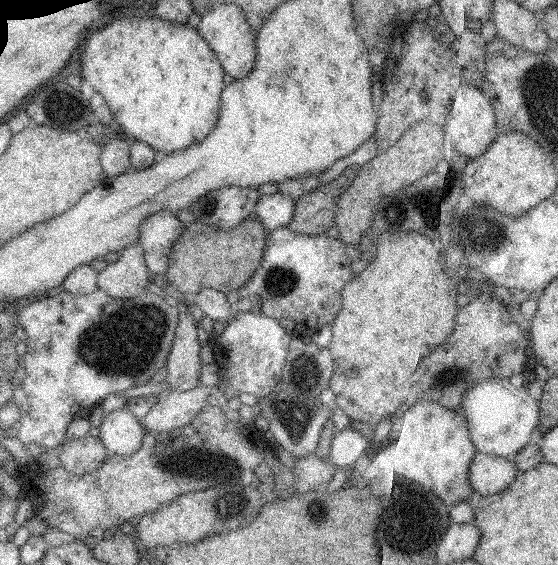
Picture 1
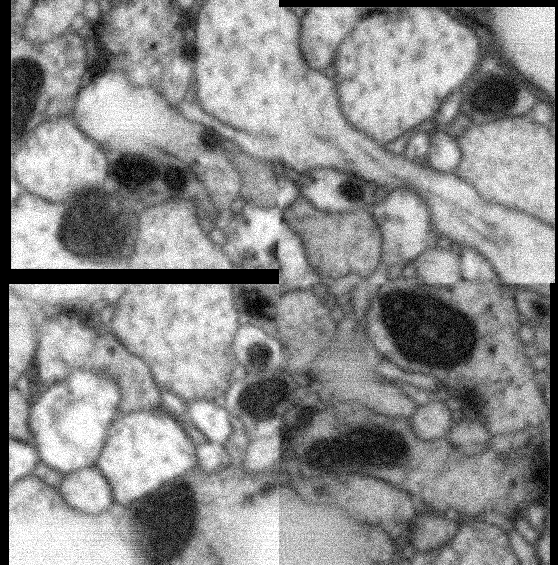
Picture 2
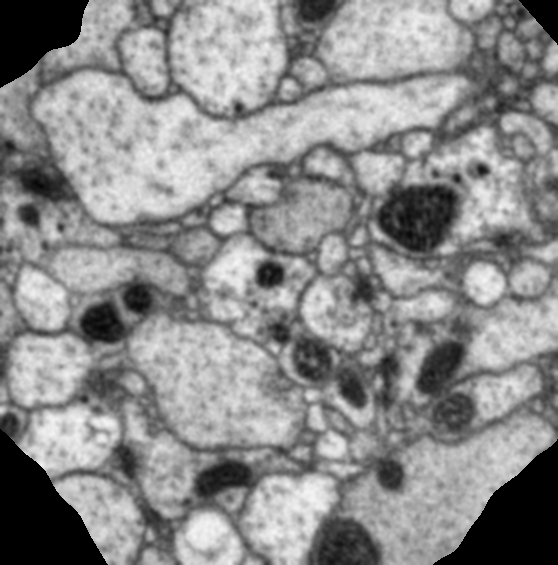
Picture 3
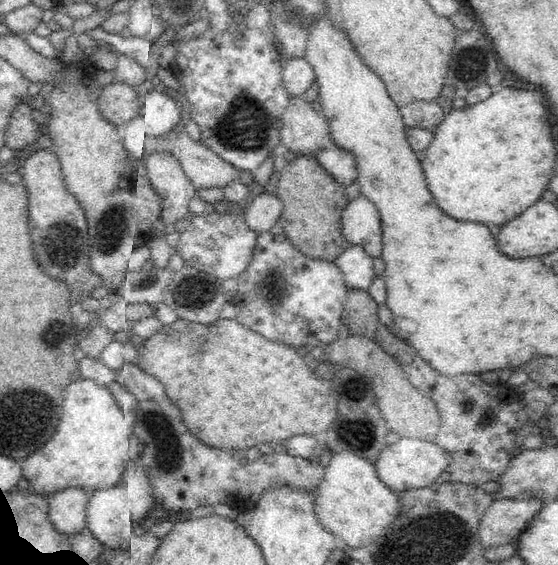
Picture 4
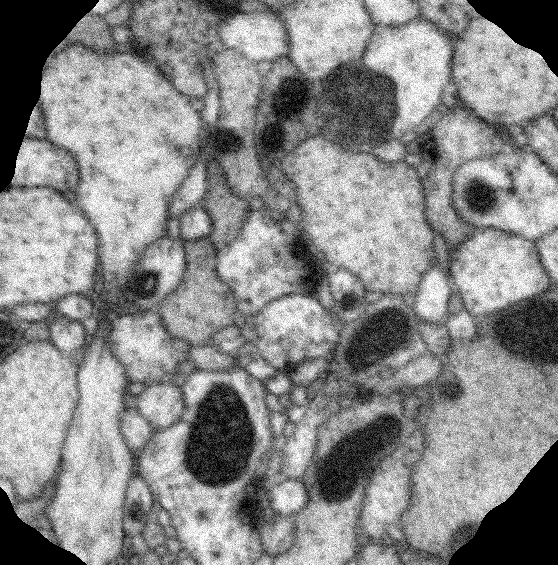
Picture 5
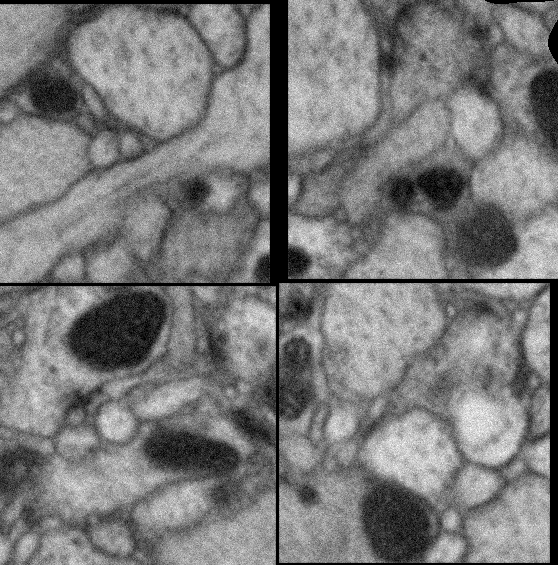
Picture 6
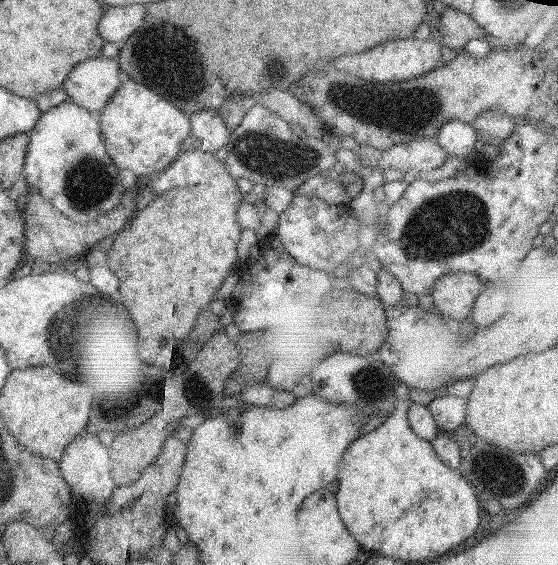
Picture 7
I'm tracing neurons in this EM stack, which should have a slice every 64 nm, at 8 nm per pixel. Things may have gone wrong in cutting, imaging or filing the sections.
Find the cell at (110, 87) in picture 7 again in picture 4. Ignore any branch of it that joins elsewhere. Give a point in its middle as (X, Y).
(67, 509)

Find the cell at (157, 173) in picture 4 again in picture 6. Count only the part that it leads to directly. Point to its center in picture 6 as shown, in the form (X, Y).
(166, 399)

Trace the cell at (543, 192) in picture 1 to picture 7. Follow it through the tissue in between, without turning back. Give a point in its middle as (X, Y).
(41, 409)

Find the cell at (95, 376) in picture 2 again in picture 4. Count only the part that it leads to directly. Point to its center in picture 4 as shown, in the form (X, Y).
(119, 517)

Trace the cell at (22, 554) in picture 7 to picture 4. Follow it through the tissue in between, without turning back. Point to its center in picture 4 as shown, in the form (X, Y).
(503, 520)

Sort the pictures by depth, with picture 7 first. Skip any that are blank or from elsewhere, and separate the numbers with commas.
7, 5, 2, 6, 1, 3, 4

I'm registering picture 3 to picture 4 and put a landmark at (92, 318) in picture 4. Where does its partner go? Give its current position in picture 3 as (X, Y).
(379, 441)

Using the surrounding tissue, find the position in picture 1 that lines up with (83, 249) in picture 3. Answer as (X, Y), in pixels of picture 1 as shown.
(403, 142)

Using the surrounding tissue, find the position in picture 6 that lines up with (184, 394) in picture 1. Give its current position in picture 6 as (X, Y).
(181, 384)

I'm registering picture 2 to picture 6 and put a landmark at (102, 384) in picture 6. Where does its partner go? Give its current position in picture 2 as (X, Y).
(442, 381)

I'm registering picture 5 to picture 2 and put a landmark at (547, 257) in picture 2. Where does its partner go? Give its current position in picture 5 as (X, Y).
(88, 479)

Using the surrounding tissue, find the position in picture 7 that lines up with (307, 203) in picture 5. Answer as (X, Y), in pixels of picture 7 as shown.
(202, 288)

